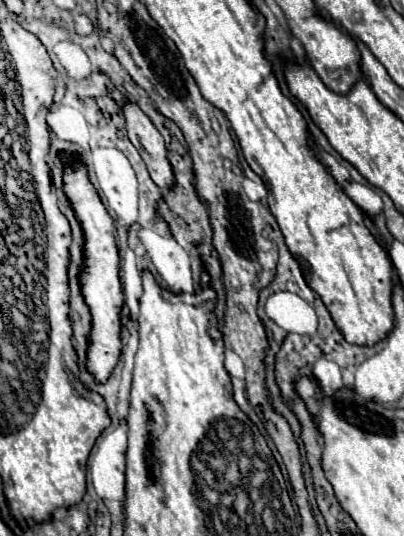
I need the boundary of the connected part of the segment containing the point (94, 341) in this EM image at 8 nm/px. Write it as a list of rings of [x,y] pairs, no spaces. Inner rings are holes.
[[[76,163],[72,167],[64,169],[64,191],[76,211],[76,217],[82,223],[86,245],[84,245],[84,271],[80,275],[82,283],[82,295],[92,311],[92,335],[90,335],[90,347],[88,347],[88,367],[94,373],[96,381],[104,383],[120,355],[120,309],[124,303],[124,293],[118,279],[118,249],[116,249],[116,231],[114,223],[102,205],[98,193],[94,191],[86,167],[82,163]]]

